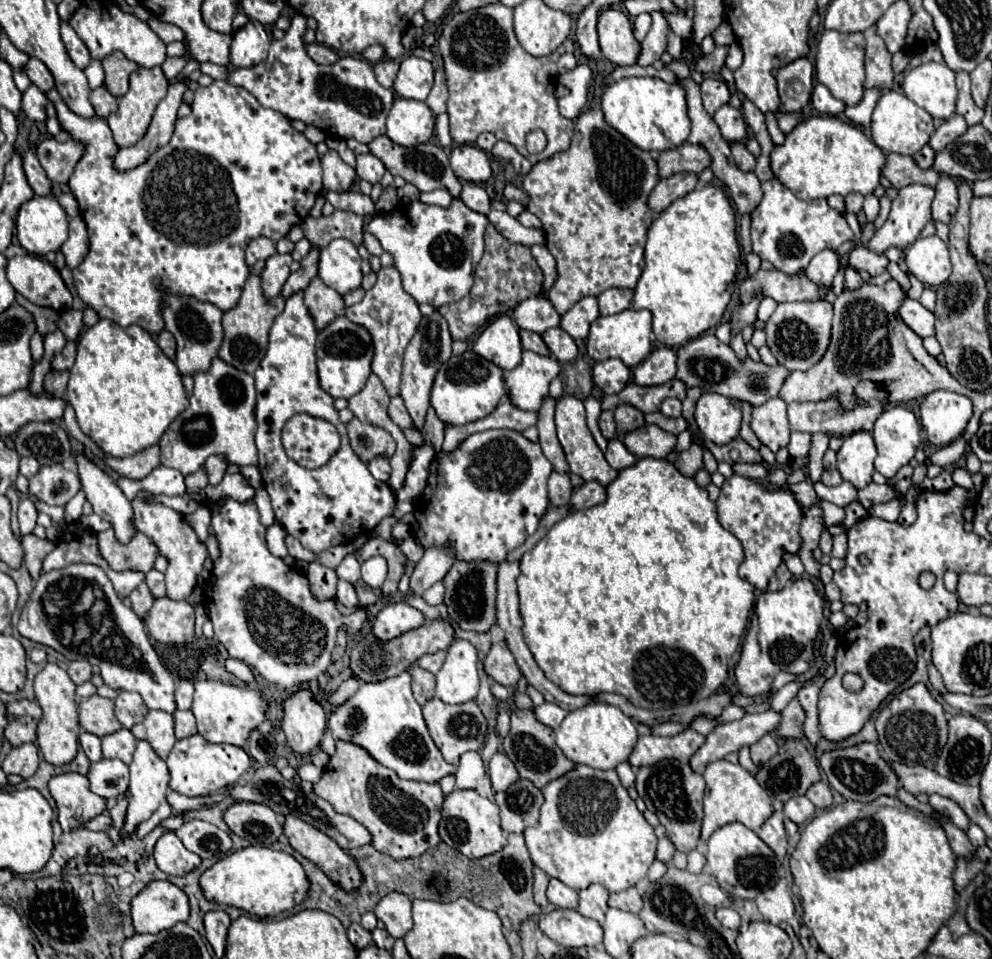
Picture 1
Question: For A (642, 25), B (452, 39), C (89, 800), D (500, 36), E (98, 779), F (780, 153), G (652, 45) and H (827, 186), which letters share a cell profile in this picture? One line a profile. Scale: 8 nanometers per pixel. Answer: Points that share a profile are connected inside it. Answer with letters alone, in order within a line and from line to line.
A
B D
C
E
F H
G

